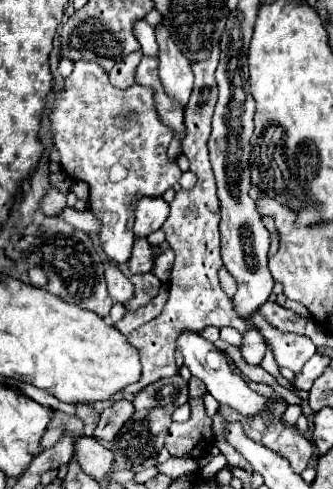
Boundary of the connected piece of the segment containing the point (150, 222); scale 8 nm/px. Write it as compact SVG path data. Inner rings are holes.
M143 197L135 209L135 237L147 237L149 233L157 231L165 223L167 215L169 203L163 197Z

